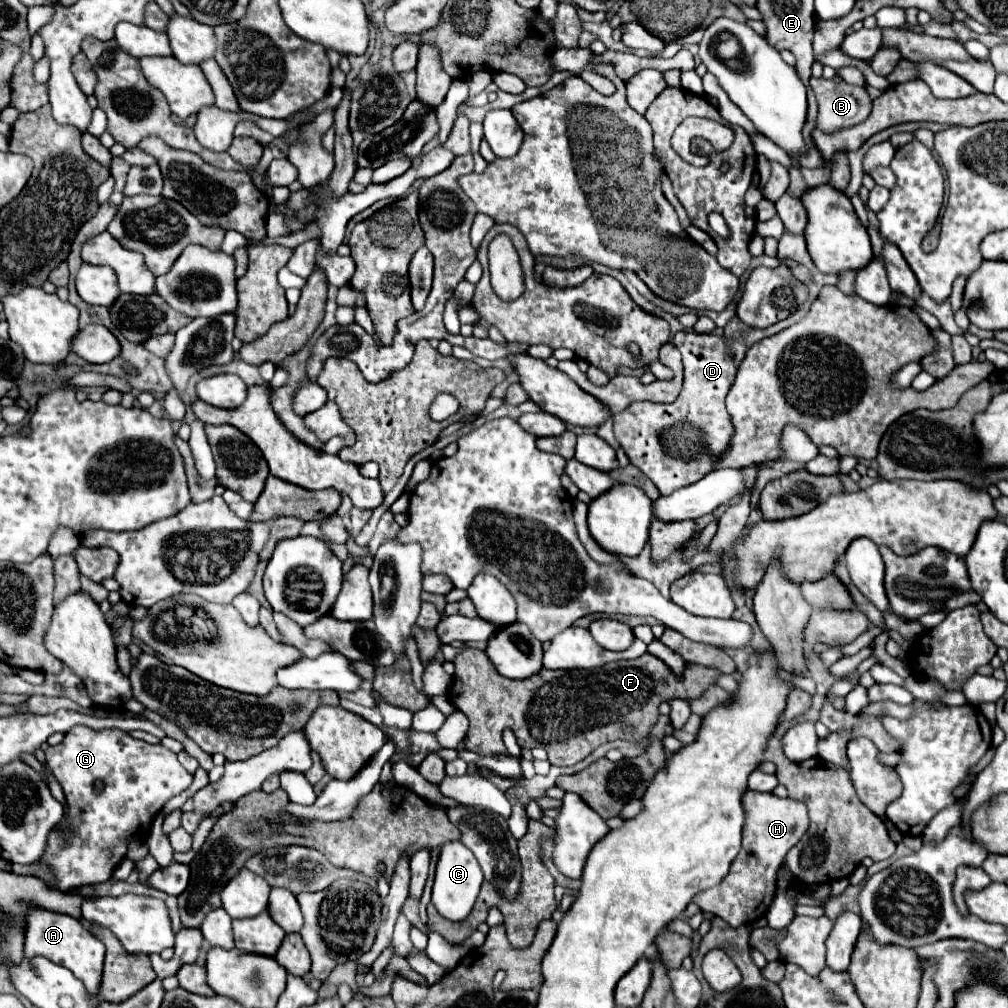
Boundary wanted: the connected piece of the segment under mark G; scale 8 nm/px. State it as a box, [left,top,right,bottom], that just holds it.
[43,725,193,891]

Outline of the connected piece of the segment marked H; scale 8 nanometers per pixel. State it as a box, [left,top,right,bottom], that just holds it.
[693,791,809,927]

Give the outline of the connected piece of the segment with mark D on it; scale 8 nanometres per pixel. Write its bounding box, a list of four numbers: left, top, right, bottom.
[613,331,737,495]

